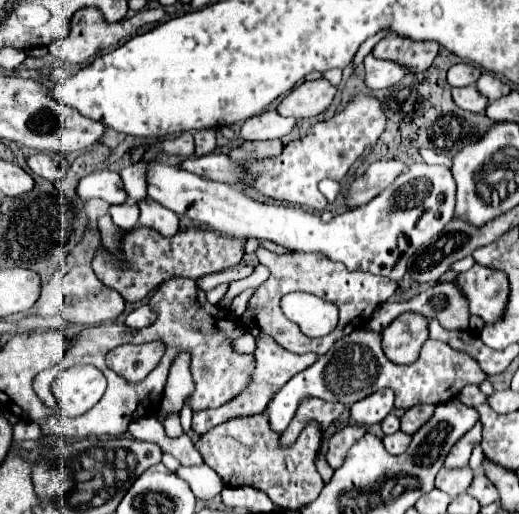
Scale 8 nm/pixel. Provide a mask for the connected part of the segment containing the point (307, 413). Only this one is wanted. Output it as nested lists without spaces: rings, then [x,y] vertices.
[[[304,398],[298,404],[294,418],[290,420],[290,426],[280,434],[280,446],[284,448],[292,446],[300,436],[300,432],[310,422],[316,422],[320,428],[328,428],[332,422],[336,422],[342,416],[344,408],[346,406],[340,402],[326,402],[322,398]]]

